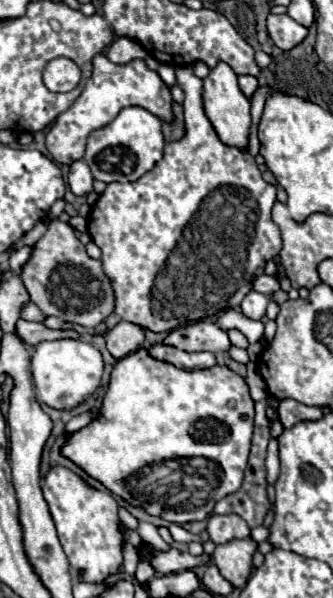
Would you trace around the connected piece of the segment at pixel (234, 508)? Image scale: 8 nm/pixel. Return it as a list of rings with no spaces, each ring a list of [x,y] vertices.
[[[256,402],[256,420],[254,420],[254,438],[252,438],[252,450],[250,450],[250,458],[248,458],[248,468],[246,468],[246,476],[244,482],[240,486],[240,490],[236,490],[234,494],[228,494],[226,498],[222,498],[220,502],[216,502],[214,506],[214,514],[238,514],[240,518],[246,520],[246,524],[250,528],[256,528],[262,524],[270,502],[268,502],[268,494],[266,494],[266,446],[270,442],[270,430],[268,430],[270,422],[266,416],[266,404],[264,402]]]

